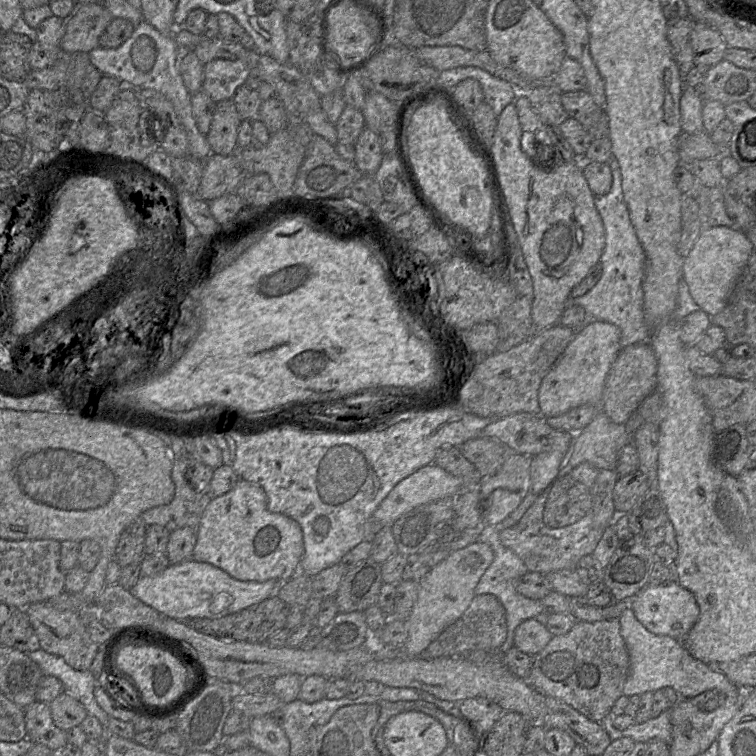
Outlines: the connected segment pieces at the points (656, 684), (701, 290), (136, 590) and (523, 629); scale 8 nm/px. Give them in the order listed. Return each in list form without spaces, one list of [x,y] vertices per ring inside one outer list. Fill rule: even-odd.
[[[627,608],[618,618],[620,634],[625,642],[629,657],[630,667],[623,694],[627,697],[642,695],[646,692],[661,690],[665,687],[674,689],[681,698],[692,699],[705,691],[717,692],[725,698],[742,698],[742,690],[733,684],[721,671],[694,658],[684,647],[682,641],[669,636],[658,636],[648,631],[635,617],[633,610]]]
[[[704,227],[690,253],[684,258],[683,280],[687,283],[693,300],[710,317],[721,312],[742,274],[753,245],[745,231],[736,227]]]
[[[188,559],[178,564],[170,564],[159,574],[140,577],[130,592],[142,603],[165,617],[176,620],[218,619],[239,612],[275,595],[282,583],[276,580],[265,582],[239,581],[212,564]]]
[[[535,618],[527,619],[515,629],[514,647],[525,654],[535,656],[547,646],[552,637],[546,626]]]

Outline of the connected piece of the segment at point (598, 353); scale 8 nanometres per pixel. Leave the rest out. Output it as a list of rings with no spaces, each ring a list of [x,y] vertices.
[[[590,319],[578,329],[575,338],[541,382],[538,402],[540,414],[544,417],[561,416],[585,404],[601,405],[607,375],[622,349],[621,330],[614,324],[597,319]]]

